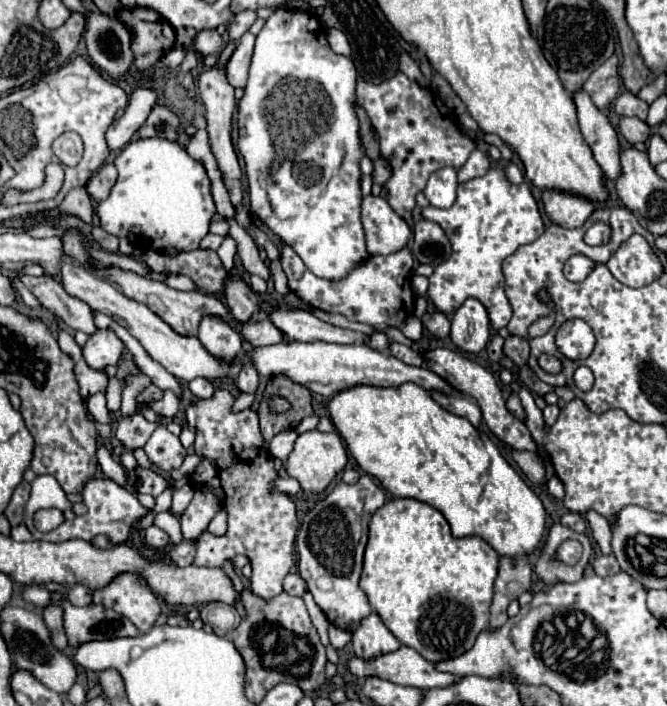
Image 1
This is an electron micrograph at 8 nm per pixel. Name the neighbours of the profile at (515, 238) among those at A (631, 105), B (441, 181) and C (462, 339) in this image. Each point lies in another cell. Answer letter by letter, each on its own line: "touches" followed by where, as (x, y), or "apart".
A: apart
B: touches (451, 205)
C: touches (481, 304)

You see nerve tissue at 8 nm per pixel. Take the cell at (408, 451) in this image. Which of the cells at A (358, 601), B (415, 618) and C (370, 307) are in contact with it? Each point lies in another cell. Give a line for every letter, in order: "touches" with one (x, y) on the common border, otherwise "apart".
A: touches (375, 480)
B: touches (449, 525)
C: apart

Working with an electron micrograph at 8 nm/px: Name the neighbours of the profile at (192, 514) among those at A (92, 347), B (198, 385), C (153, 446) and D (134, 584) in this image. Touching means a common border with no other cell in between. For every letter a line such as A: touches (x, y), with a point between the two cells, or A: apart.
A: apart
B: apart
C: apart
D: apart

